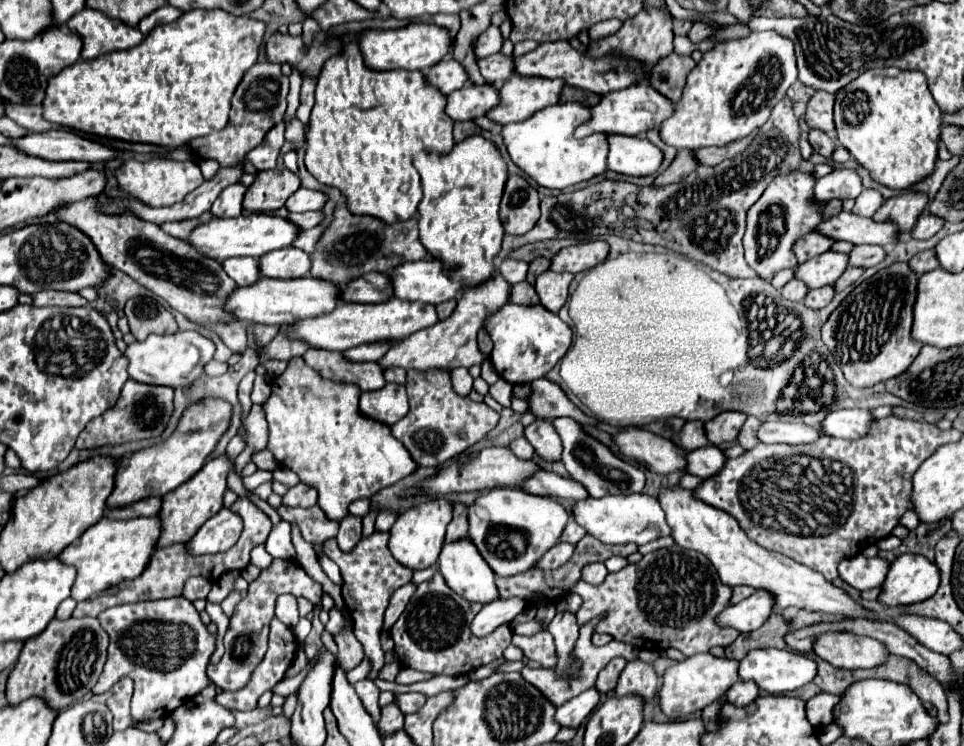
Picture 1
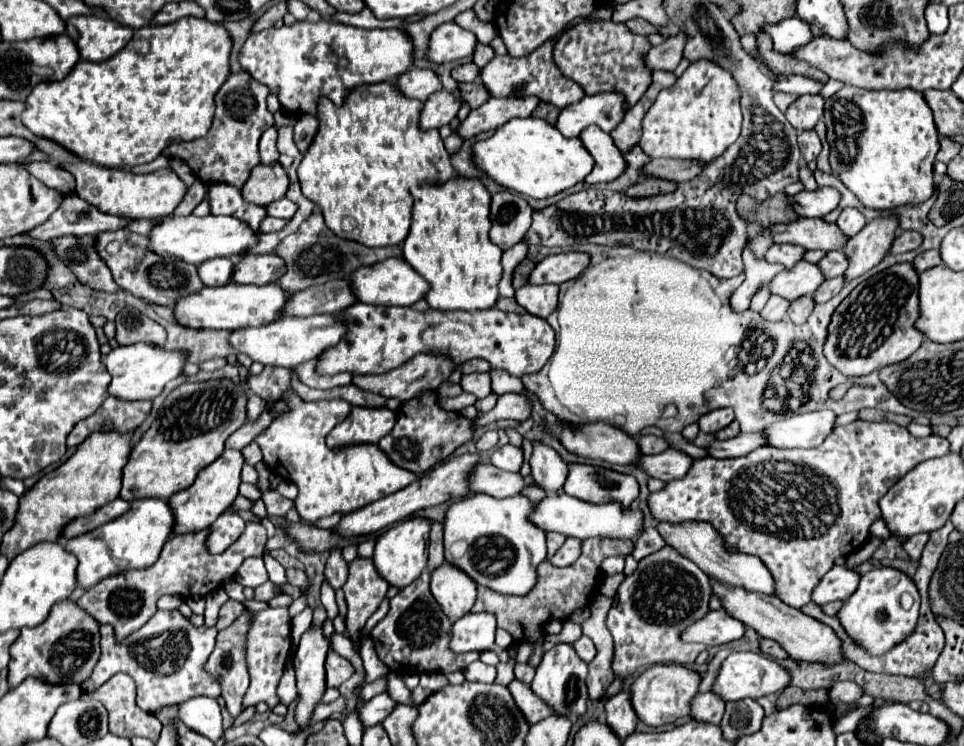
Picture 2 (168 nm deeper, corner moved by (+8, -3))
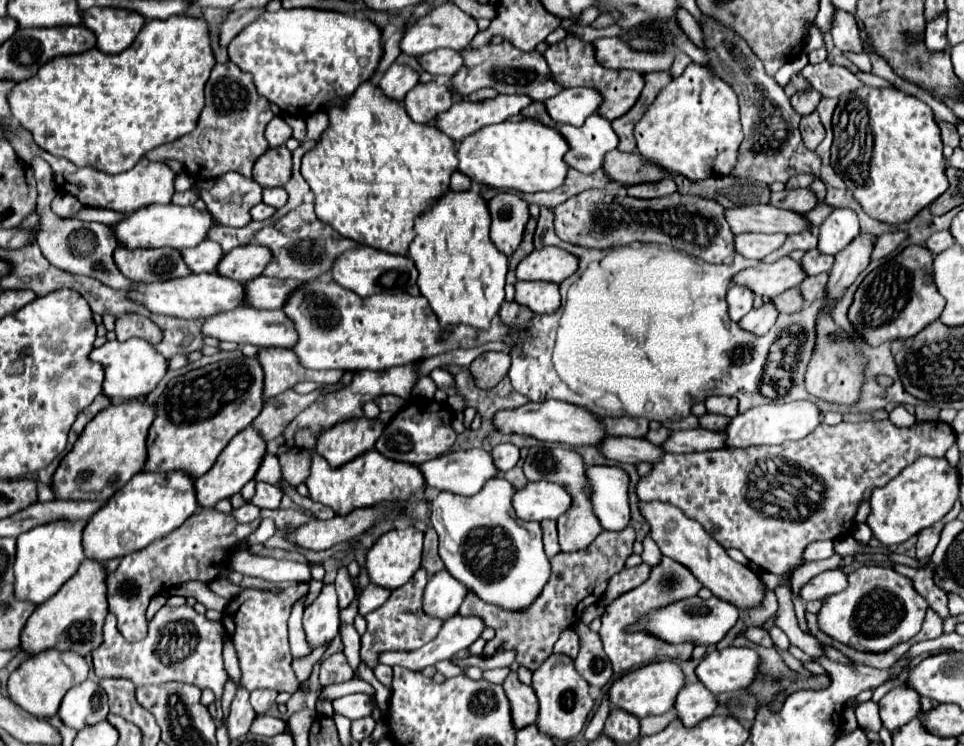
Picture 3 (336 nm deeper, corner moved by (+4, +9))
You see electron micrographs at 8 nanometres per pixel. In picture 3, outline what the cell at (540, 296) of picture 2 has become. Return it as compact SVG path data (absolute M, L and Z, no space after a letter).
M518 281L514 301L526 305L536 315L550 315L560 307L560 291L558 285L546 281Z

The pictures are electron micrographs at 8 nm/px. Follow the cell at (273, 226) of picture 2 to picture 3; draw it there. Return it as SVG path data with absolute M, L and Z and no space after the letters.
M258 203L256 207L252 207L250 215L252 215L254 221L266 221L266 219L270 219L270 217L274 215L274 211L276 211L276 209L272 209L272 207L264 205L264 203Z

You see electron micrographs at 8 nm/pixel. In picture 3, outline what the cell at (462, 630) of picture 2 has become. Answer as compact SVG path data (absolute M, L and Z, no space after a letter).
M454 615L452 619L442 623L438 635L420 649L414 651L388 651L380 655L380 663L384 665L402 665L412 671L422 671L424 667L436 665L438 661L452 659L458 651L470 647L482 633L484 623L476 617L460 617Z

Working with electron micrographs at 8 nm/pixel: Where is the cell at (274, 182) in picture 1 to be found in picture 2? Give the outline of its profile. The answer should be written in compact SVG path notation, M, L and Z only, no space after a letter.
M280 163L256 165L242 187L242 197L248 203L268 207L272 201L278 201L288 191L288 175Z

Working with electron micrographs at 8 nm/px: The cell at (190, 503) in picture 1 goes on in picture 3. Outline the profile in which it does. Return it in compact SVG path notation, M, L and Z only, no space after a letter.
M246 427L242 429L230 443L228 443L228 449L224 449L224 453L220 453L216 465L202 477L196 479L196 495L200 499L200 505L202 507L214 507L220 499L228 499L232 497L234 493L240 493L240 489L254 479L260 463L262 463L262 457L266 455L266 441L262 439L260 431L258 429L252 429L252 427Z

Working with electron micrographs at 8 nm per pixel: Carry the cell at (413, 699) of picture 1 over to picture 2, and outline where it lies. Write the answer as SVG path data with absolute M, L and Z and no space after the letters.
M380 693L380 695L376 695L374 699L366 701L364 707L360 709L360 719L362 719L364 727L382 723L384 717L388 717L396 705L398 705L398 703L396 703L388 693Z

